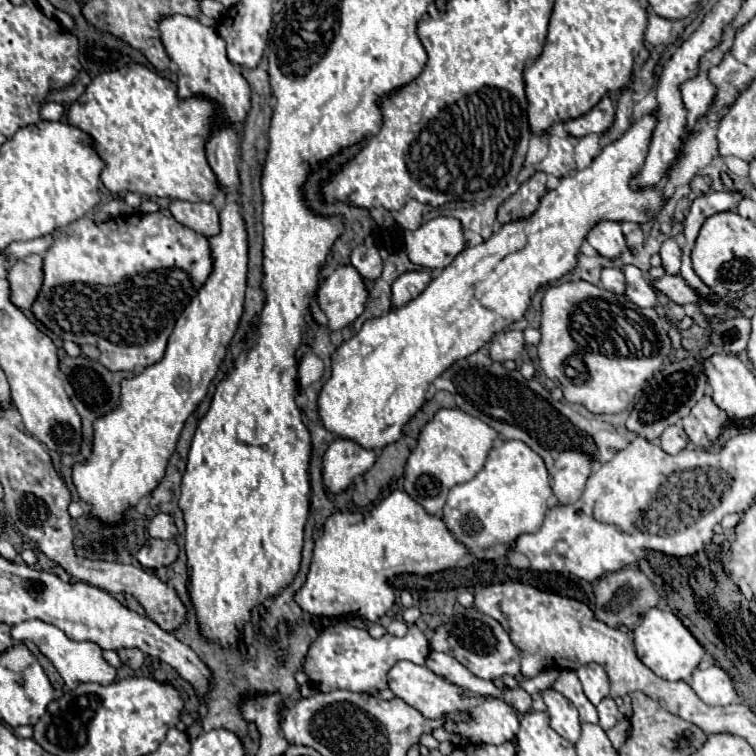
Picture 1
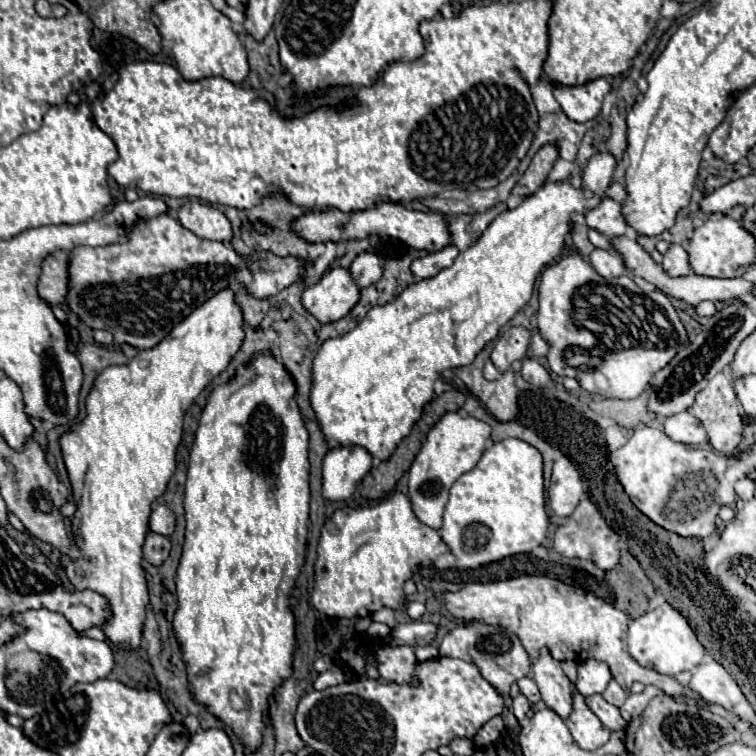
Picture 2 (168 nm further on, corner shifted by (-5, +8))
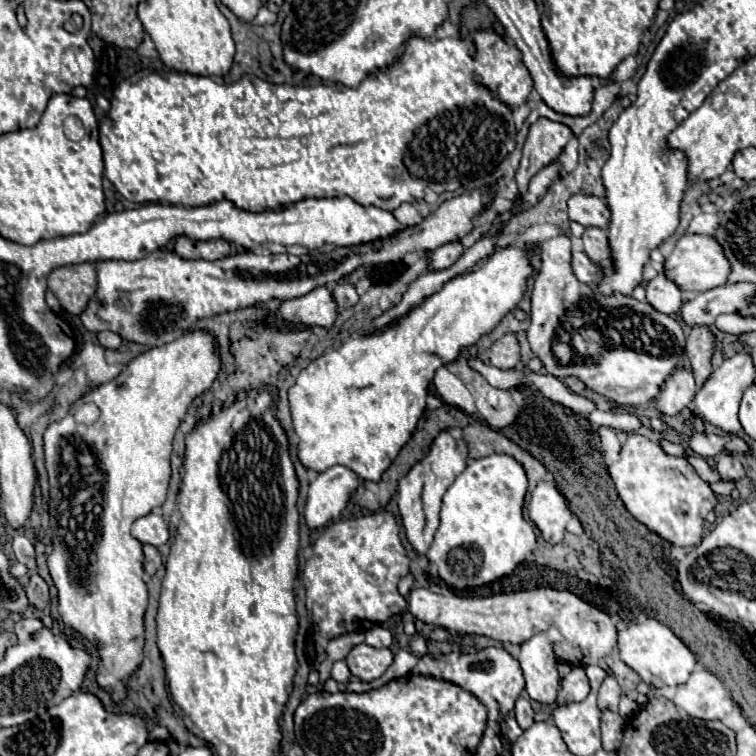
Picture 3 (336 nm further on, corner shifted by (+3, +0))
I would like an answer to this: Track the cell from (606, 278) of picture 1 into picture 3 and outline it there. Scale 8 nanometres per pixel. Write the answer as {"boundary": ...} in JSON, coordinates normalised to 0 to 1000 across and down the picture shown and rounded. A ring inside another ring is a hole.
{"boundary":[[[772,333],[757,336],[757,354],[767,373],[772,376],[791,376],[796,370],[796,357],[788,347],[783,347]]]}

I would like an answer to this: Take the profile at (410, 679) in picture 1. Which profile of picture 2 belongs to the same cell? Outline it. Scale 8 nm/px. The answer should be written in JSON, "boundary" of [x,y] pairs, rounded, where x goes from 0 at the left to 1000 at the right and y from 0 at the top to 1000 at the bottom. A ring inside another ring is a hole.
{"boundary":[[[500,854],[495,857],[492,868],[500,876],[500,889],[513,902],[550,902],[548,884],[550,884],[550,868],[542,854]]]}

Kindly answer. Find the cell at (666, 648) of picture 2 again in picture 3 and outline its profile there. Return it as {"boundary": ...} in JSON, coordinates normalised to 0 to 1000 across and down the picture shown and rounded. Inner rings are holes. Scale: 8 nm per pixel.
{"boundary":[[[854,817],[852,823],[833,825],[823,836],[817,836],[817,857],[820,857],[820,870],[854,905],[865,910],[905,905],[918,886],[930,884],[921,881],[921,868],[907,857],[907,852],[884,828],[878,828],[868,817]]]}

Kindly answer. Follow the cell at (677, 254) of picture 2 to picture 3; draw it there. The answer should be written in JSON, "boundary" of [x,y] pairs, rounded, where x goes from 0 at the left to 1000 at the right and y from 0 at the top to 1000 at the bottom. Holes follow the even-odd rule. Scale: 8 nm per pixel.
{"boundary":[[[870,360],[868,368],[862,368],[857,376],[854,376],[854,397],[870,410],[870,413],[878,413],[878,415],[894,415],[902,405],[902,386],[899,381],[886,370],[881,368],[878,360]]]}

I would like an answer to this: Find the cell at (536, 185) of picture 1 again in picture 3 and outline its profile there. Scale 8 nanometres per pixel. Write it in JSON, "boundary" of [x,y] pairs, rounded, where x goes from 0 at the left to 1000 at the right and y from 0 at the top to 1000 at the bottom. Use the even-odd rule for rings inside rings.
{"boundary":[[[714,156],[709,164],[701,167],[701,177],[693,190],[693,206],[683,228],[683,259],[690,259],[698,251],[704,233],[709,233],[717,222],[722,222],[738,209],[738,204],[751,188],[751,177],[743,175],[754,175],[754,169],[722,156]]]}

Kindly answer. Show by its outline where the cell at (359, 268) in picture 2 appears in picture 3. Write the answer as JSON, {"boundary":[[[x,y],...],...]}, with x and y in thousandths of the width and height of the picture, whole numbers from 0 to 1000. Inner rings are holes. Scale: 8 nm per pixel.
{"boundary":[[[447,373],[442,381],[439,381],[439,389],[447,399],[447,405],[452,407],[463,407],[474,399],[474,389],[471,389],[471,381],[463,376],[463,373]]]}

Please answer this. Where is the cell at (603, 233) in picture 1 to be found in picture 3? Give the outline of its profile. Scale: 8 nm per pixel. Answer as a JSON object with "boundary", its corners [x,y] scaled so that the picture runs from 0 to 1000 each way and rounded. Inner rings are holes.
{"boundary":[[[759,257],[751,265],[751,283],[754,291],[770,296],[772,302],[804,302],[807,294],[807,278],[802,267],[791,259],[775,259],[775,257]]]}

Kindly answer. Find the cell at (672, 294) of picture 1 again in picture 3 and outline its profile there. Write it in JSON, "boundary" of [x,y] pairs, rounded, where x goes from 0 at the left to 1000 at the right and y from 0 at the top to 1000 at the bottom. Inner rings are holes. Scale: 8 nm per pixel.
{"boundary":[[[778,302],[770,312],[772,331],[783,347],[796,352],[799,357],[810,357],[810,331],[804,325],[804,307],[794,302]]]}

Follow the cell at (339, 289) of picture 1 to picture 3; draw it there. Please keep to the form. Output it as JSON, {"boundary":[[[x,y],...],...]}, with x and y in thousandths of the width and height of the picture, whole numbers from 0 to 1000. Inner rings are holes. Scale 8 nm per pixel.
{"boundary":[[[421,378],[405,392],[386,394],[370,405],[373,421],[384,426],[399,426],[405,431],[437,434],[447,418],[447,402],[431,378]]]}

